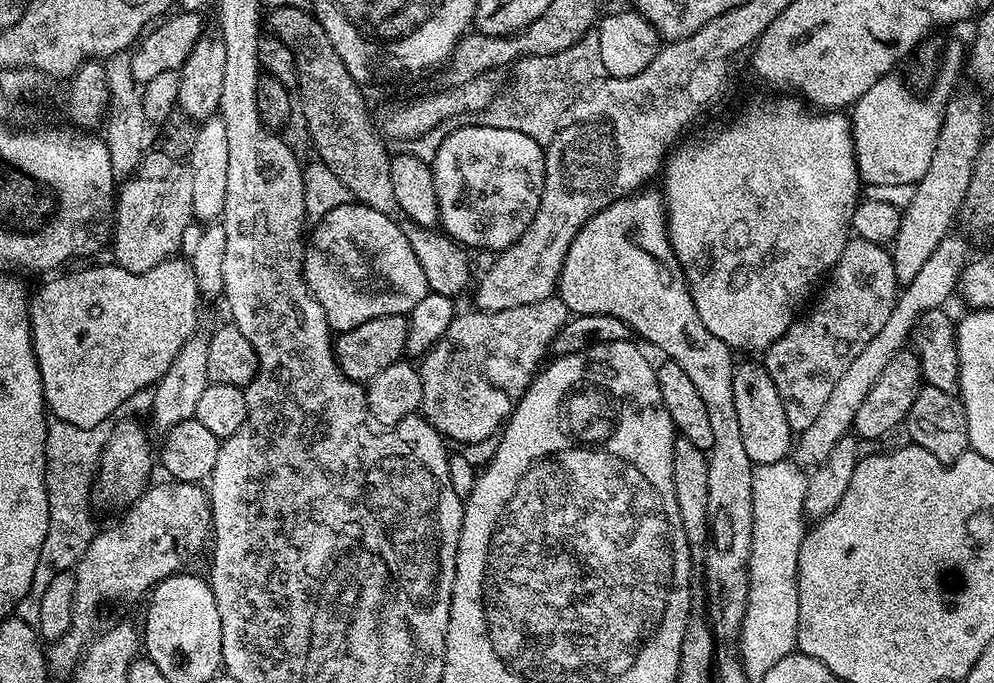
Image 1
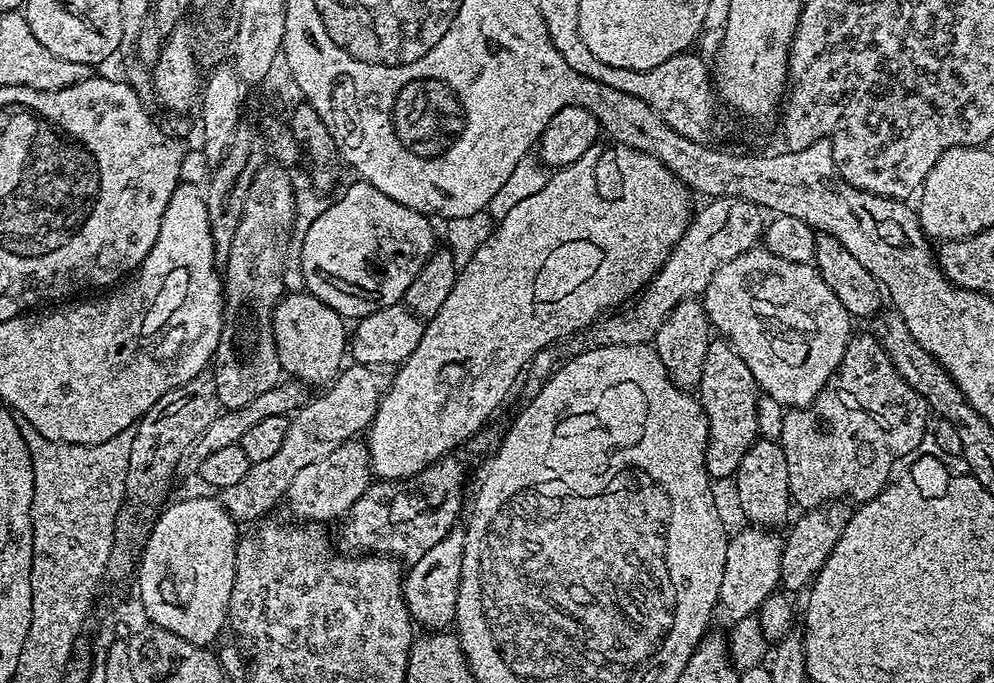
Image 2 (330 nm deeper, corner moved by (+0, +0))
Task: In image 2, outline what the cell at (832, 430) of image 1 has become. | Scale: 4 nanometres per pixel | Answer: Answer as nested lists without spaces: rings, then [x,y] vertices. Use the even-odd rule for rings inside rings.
[[[744,526],[744,529],[742,529],[736,537],[733,535],[728,541],[728,545],[726,546],[726,566],[722,570],[722,586],[720,587],[720,599],[718,601],[719,619],[721,616],[721,618],[725,620],[725,622],[727,623],[726,625],[728,626],[733,626],[742,618],[746,618],[747,616],[759,613],[764,600],[777,591],[778,585],[780,584],[780,563],[782,562],[782,550],[784,549],[784,536],[780,534],[778,534],[778,536],[775,536],[775,534],[772,532],[775,531],[765,530],[760,526]]]

